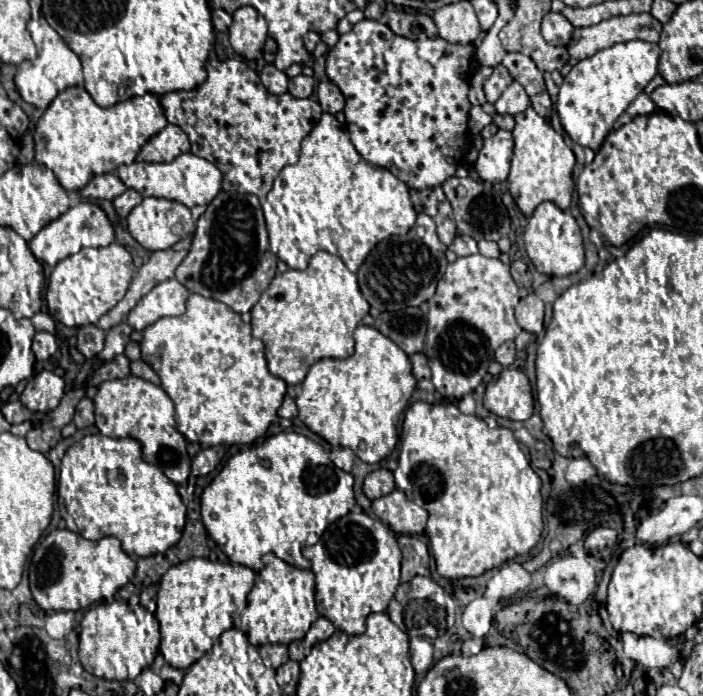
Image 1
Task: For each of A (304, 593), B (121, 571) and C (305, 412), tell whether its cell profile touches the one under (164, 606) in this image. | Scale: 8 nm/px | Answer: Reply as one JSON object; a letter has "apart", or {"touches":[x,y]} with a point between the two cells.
{"A":{"touches":[234,601]},"B":"apart","C":"apart"}

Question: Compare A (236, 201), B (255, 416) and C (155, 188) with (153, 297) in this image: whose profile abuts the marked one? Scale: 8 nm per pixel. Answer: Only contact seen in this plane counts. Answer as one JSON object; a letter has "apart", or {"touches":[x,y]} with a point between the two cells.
{"A":{"touches":[182,284]},"B":{"touches":[169,316]},"C":"apart"}

